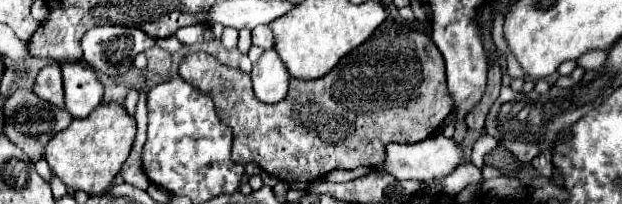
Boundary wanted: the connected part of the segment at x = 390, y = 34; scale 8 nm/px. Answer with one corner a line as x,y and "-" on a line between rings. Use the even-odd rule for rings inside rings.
387,17
387,19
373,31
373,35
371,35
361,47
357,47
357,49
353,49
351,53
347,53
325,77
315,79
315,81
291,79
287,97
285,97
281,103
275,103
275,105
265,105
265,103
261,103
261,101
255,99
253,89
251,89
251,77
249,77
247,73
227,73
227,69
233,69
233,67
227,67
227,65
219,63
215,57
211,57
211,55
205,53
205,51
195,53
195,55
191,55
191,57
183,57
181,63
179,63
179,75
181,75
187,83
195,85
199,91
209,93
209,95
213,97
213,101
215,101
215,109
217,109
219,119
221,119
223,123
229,123
229,127
233,129
233,151
231,151
231,159
233,159
235,163
241,163
241,165
245,165
245,163
249,163
249,161
255,161
265,173
269,173
271,177
277,177
277,179
283,181
283,183
293,183
293,181
295,181
295,183
313,183
315,179
321,179
321,177
325,177
327,173
331,173
331,171
335,171
335,169
375,167
375,165
379,165
379,163
383,161
383,151
385,151
385,145
387,145
387,143
421,143
421,141
429,139
429,135
435,135
435,133
441,129
441,123
443,123
443,121
449,117
449,113
453,111
451,97
449,97
449,93
447,93
447,81
445,81
445,61
443,61
439,49
433,45
433,41
431,41
425,33
421,33
421,31
417,31
417,29
413,29
413,27
405,25
405,23
401,23
401,21
395,21
393,17

